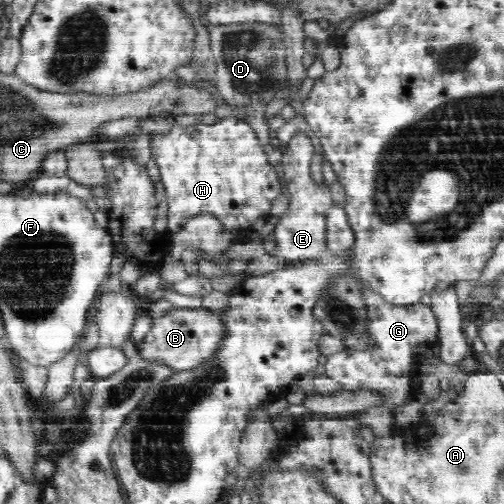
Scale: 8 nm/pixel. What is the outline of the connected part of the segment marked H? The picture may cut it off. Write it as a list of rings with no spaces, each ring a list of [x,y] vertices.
[[[230,116],[228,118],[224,118],[224,120],[220,120],[214,124],[205,125],[205,124],[197,124],[190,126],[181,126],[177,123],[171,128],[168,134],[155,134],[153,133],[153,137],[151,138],[151,149],[152,149],[152,158],[155,160],[158,165],[158,169],[160,169],[160,177],[162,183],[164,183],[164,189],[167,194],[168,200],[168,226],[167,228],[173,233],[178,232],[185,224],[189,218],[195,217],[197,214],[202,213],[210,213],[212,215],[216,215],[220,221],[222,221],[222,225],[224,225],[224,229],[226,231],[232,231],[233,233],[242,234],[245,229],[250,228],[253,222],[256,222],[259,218],[270,215],[270,206],[272,206],[272,200],[274,200],[283,189],[283,182],[281,179],[281,172],[278,168],[274,168],[272,164],[268,161],[266,157],[266,152],[264,151],[264,147],[260,144],[260,140],[256,137],[256,133],[254,129],[246,123],[244,120],[240,120],[240,118],[236,116]]]

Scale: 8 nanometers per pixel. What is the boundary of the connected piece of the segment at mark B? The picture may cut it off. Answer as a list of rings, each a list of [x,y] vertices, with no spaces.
[[[202,307],[174,308],[165,316],[154,319],[150,332],[147,332],[147,335],[137,343],[138,352],[142,359],[168,365],[176,373],[189,371],[216,354],[216,350],[220,348],[226,336],[224,326],[225,321],[219,311]]]

